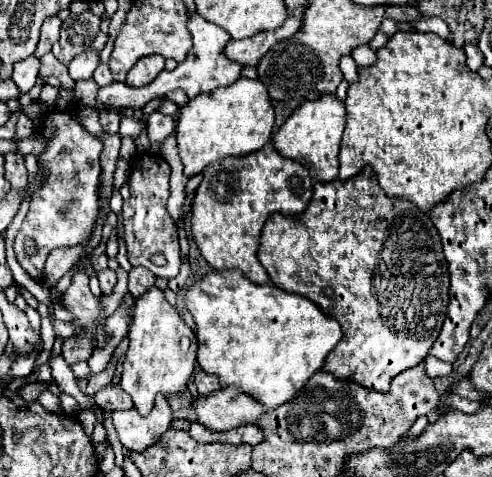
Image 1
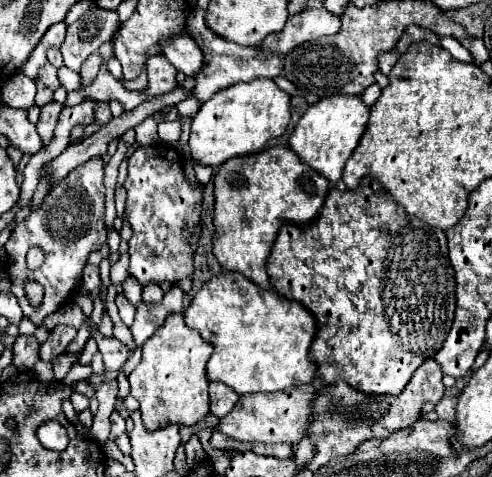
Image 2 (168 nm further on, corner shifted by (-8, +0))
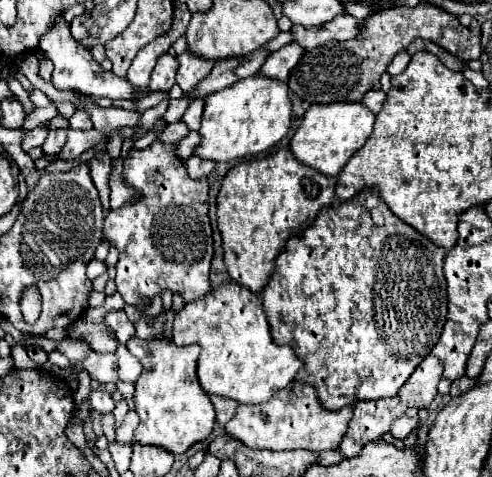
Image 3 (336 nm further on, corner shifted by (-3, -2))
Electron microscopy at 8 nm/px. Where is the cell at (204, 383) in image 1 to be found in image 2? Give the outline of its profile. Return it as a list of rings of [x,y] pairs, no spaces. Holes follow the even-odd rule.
[[[210,383],[210,411],[216,417],[228,415],[240,395],[236,395],[232,389],[228,389],[224,383]]]

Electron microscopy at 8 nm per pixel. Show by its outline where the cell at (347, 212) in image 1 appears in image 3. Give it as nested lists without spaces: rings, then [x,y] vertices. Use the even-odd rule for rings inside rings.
[[[367,188],[349,201],[323,207],[317,219],[299,237],[289,237],[261,293],[275,343],[293,347],[303,361],[295,379],[313,385],[319,401],[329,411],[357,401],[397,395],[415,367],[437,345],[447,321],[447,283],[443,277],[445,249],[397,219],[383,200],[369,213],[369,197],[375,195],[376,191]]]

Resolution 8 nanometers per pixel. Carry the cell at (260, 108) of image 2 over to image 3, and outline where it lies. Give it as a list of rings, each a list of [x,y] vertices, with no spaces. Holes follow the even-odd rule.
[[[261,75],[241,79],[233,87],[205,97],[205,111],[199,129],[201,143],[195,147],[195,155],[211,161],[231,161],[235,157],[267,151],[287,135],[289,123],[291,99],[287,83]]]

